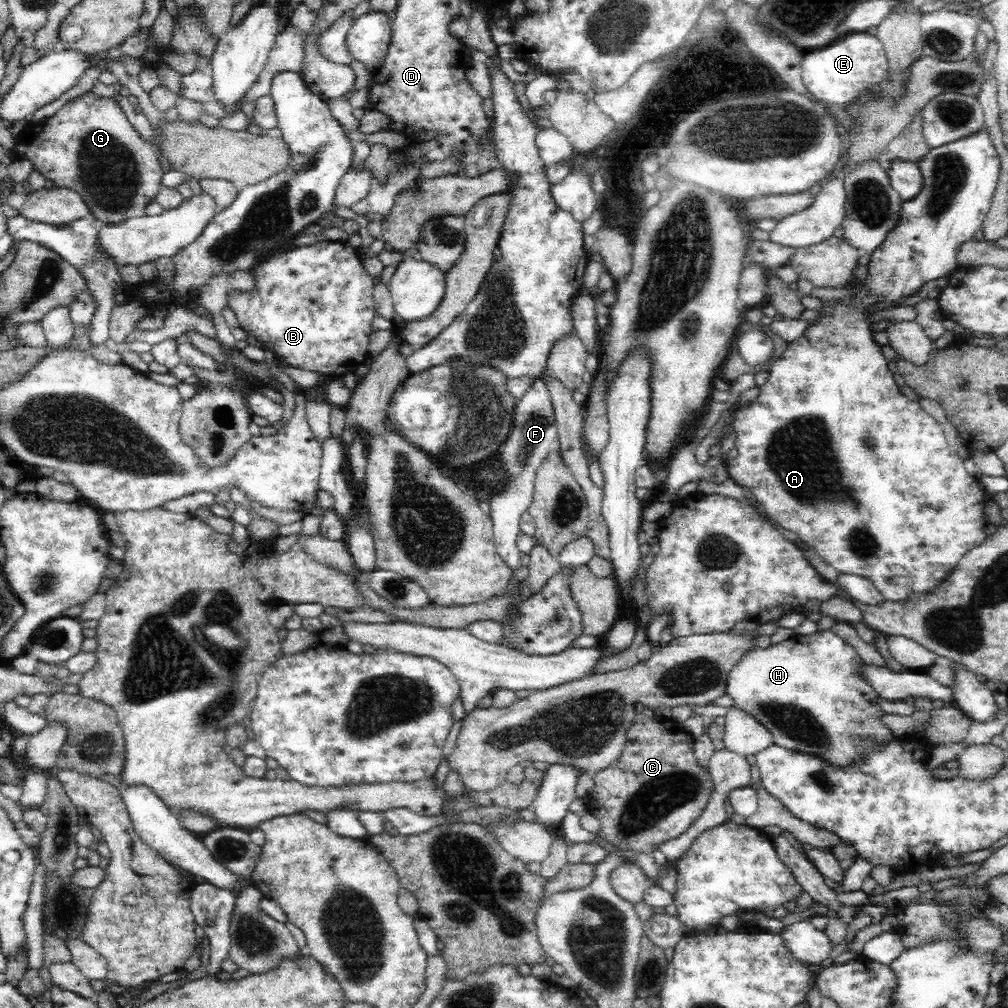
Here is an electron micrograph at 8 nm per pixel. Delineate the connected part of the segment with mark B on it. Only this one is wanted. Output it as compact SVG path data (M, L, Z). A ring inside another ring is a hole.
M318 241L310 246L299 246L296 250L282 251L254 270L257 291L230 292L227 306L236 313L241 328L275 357L283 358L287 364L302 370L343 377L356 372L366 360L370 323L377 315L373 277L364 269L362 259L361 249L341 241Z

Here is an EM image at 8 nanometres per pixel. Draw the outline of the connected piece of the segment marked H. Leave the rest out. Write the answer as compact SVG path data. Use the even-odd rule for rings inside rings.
M833 631L794 636L767 648L754 647L744 652L728 672L725 694L732 699L732 706L743 709L771 732L774 744L789 751L817 755L834 767L846 767L854 760L866 758L876 743L887 743L893 736L890 729L878 721L882 709L870 700L879 694L863 680L862 664L855 649Z

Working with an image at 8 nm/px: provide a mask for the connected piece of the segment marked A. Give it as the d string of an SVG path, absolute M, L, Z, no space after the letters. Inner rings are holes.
M984 129L971 137L930 149L921 160L918 160L917 165L922 173L923 187L914 198L904 200L901 205L900 221L892 230L889 230L888 234L884 236L884 240L870 254L866 278L855 282L856 292L845 298L820 300L822 304L820 308L816 308L818 315L810 321L806 332L800 338L787 343L786 351L767 370L768 380L759 387L759 394L755 401L744 406L744 410L737 407L732 414L732 430L736 437L734 446L738 450L738 455L732 459L732 462L724 462L727 468L730 468L728 470L729 477L734 482L738 482L739 486L748 488L756 498L756 502L761 504L761 508L774 522L778 522L782 528L798 534L805 545L812 546L818 556L835 568L838 573L854 574L870 580L886 601L911 601L913 598L932 593L953 572L953 568L958 565L958 562L972 548L981 546L988 537L984 533L984 526L988 523L984 518L984 508L989 500L987 493L980 487L978 479L964 469L961 457L954 453L954 449L948 445L948 440L944 437L944 430L936 419L924 411L919 402L908 399L896 385L894 373L888 369L885 350L875 341L876 331L872 329L873 323L869 321L869 316L880 310L906 305L902 302L918 294L930 280L947 276L948 272L952 272L952 268L957 267L959 246L974 239L974 234L981 229L991 208L1000 174L1000 161L998 161L998 153L992 147L988 132ZM889 302L891 305L878 307L880 303Z

